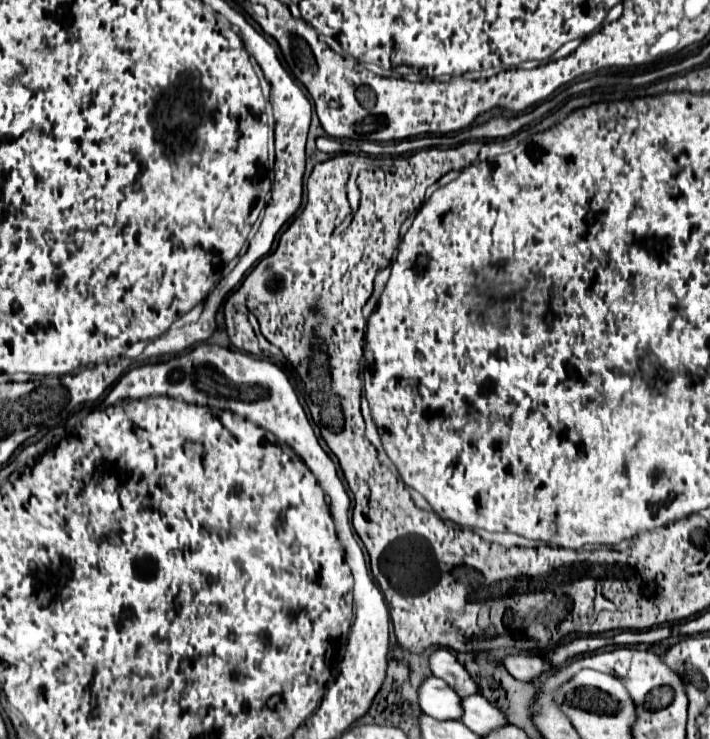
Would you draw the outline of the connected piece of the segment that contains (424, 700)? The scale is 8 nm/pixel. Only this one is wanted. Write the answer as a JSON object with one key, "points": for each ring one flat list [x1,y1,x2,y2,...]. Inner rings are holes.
{"points":[[433,675,425,679,423,687,419,687,419,705,423,713,437,721,459,721,463,715,461,697,443,679]]}

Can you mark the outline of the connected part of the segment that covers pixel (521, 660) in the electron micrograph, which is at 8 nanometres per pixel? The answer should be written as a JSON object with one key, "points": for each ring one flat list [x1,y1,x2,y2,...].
{"points":[[515,655,507,657,503,663,515,679,525,683,533,683,535,679,541,677,541,673,551,671,551,663,547,658,537,655]]}

